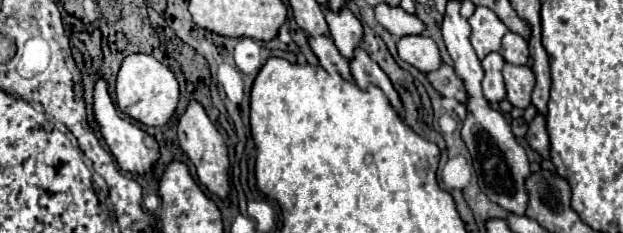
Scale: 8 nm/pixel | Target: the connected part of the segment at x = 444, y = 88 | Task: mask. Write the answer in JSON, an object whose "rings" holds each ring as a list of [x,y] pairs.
{"rings":[[[442,64],[436,72],[428,74],[428,80],[430,84],[438,90],[440,96],[446,96],[446,98],[456,98],[458,102],[466,104],[466,90],[464,90],[464,82],[460,78],[456,78],[456,72],[452,66],[448,64]]]}

